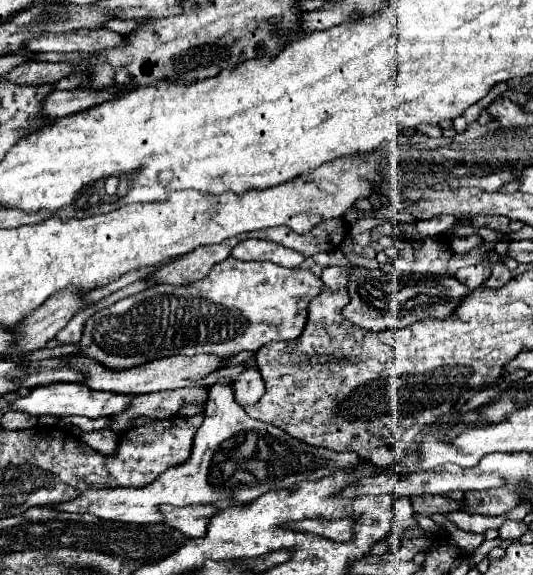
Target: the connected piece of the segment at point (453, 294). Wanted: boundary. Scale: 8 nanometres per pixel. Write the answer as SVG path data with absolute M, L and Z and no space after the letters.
M391 263L381 267L381 271L355 267L349 275L351 301L341 313L347 321L365 331L403 329L425 317L447 317L455 311L457 301L461 301L461 297L465 297L467 293L469 289L461 285L455 277L445 279L439 275L409 275L397 271Z

